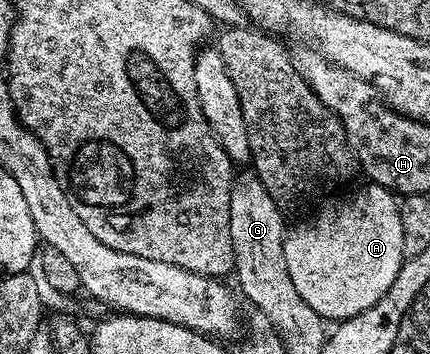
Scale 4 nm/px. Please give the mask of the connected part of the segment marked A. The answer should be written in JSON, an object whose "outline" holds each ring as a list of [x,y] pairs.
{"outline":[[[365,184],[359,190],[354,190],[351,194],[346,194],[343,198],[338,198],[335,202],[326,202],[311,218],[306,218],[303,222],[298,222],[294,227],[285,231],[286,239],[284,240],[284,264],[288,268],[288,276],[292,280],[292,288],[296,288],[296,292],[300,292],[300,300],[304,300],[304,304],[308,304],[308,308],[312,308],[312,312],[316,312],[323,320],[345,320],[356,316],[360,312],[364,312],[368,308],[372,308],[380,300],[380,296],[384,296],[384,292],[388,292],[388,288],[392,288],[392,280],[396,280],[396,276],[400,272],[402,263],[406,258],[404,252],[404,228],[400,225],[400,205],[399,199],[394,191],[386,190],[382,186],[373,184]]]}

